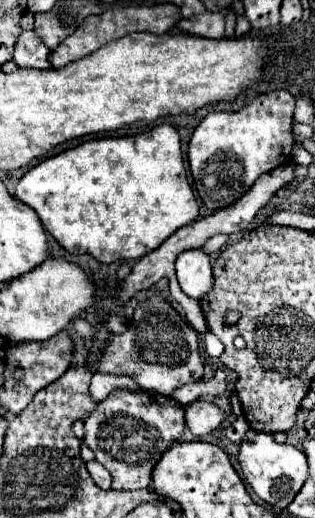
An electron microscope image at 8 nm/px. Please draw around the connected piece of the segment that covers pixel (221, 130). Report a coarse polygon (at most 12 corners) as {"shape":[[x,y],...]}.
{"shape":[[295,98],[209,112],[187,156],[209,210],[291,162]]}

